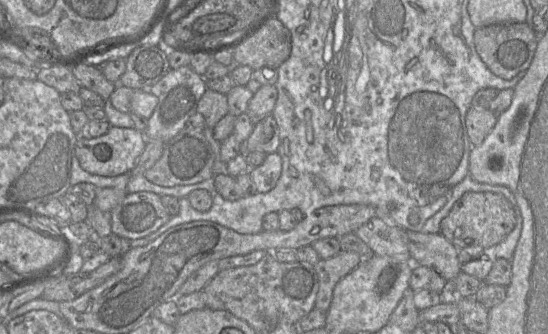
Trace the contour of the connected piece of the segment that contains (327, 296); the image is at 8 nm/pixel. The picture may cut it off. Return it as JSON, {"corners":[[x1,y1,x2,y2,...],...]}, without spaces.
{"corners":[[341,250,335,256,320,259,314,265,319,279,315,308,328,311,336,284,354,270,362,260,363,258,355,252]]}

